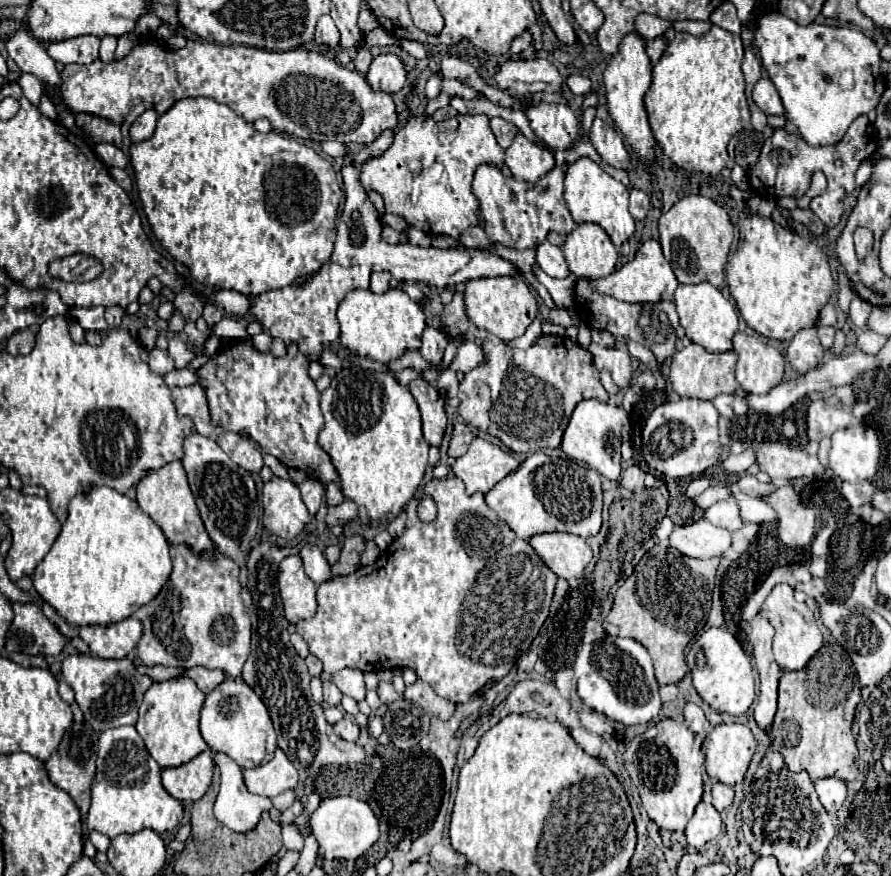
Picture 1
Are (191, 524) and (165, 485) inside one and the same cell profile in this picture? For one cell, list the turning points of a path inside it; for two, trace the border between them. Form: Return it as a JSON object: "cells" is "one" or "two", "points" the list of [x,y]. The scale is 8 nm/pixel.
{"cells":"one","points":[[189,515]]}

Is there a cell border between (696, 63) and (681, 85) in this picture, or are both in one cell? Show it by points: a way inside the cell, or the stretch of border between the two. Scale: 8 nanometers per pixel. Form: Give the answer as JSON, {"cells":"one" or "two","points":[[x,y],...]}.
{"cells":"one","points":[[682,71]]}

